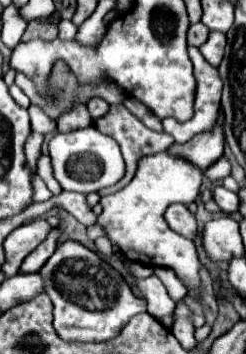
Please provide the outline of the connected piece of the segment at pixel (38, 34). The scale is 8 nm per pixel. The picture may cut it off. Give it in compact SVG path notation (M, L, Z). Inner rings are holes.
M35 19L28 22L27 29L21 41L27 42L29 39L45 39L45 41L53 41L57 37L57 25L47 23L45 19Z

